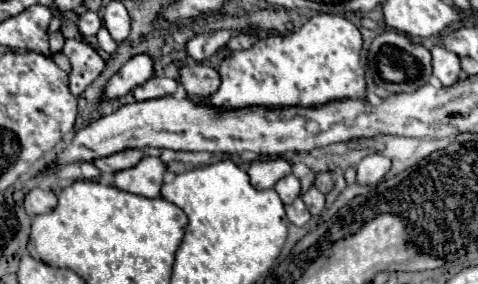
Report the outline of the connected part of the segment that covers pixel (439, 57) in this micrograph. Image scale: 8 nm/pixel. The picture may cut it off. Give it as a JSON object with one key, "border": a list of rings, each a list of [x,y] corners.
{"border":[[[432,46],[432,58],[434,58],[434,76],[444,84],[444,86],[452,86],[458,76],[460,76],[460,58],[446,50],[444,46]]]}

